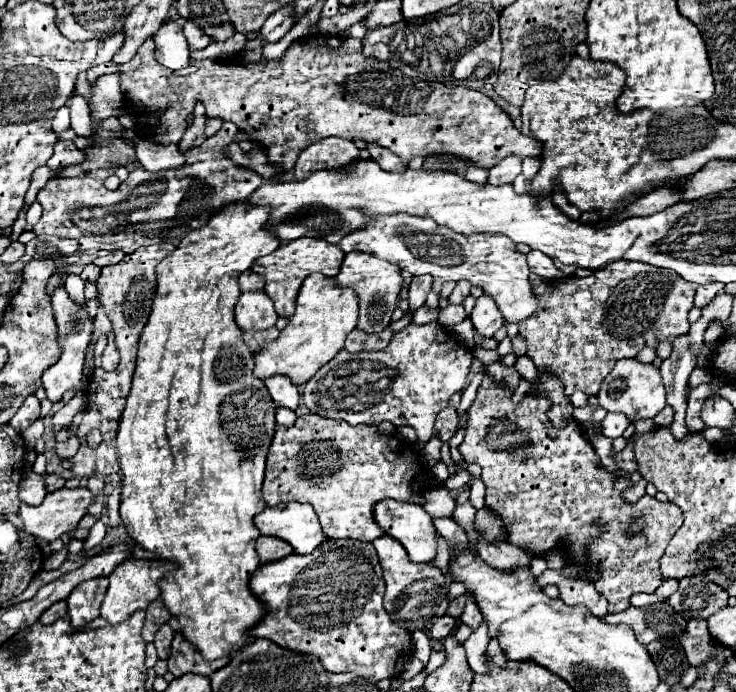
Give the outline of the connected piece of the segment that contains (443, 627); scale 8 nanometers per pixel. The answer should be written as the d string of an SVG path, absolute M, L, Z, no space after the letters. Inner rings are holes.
M448 614L440 616L440 618L434 620L434 624L430 628L430 636L436 638L436 640L442 640L442 638L446 638L450 634L452 626L454 626L454 618L452 616L448 616Z

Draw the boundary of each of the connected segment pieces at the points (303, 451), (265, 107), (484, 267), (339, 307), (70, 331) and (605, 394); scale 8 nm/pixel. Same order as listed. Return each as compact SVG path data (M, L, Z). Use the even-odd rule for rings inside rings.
M316 414L298 416L294 426L278 426L266 464L264 478L264 500L268 506L278 506L278 502L308 502L314 506L320 520L322 532L328 538L352 538L360 542L374 542L382 536L382 530L374 518L374 506L384 498L396 498L402 502L424 504L424 492L410 488L410 482L422 472L422 460L410 442L402 440L398 434L380 434L376 426L370 424L344 424L340 420L324 420Z
M310 36L310 38L296 40L278 60L266 60L266 62L262 60L258 64L220 64L214 60L202 60L198 62L198 68L192 74L184 76L184 74L172 74L168 72L168 68L156 62L154 40L148 38L128 64L122 66L114 66L112 62L100 64L88 72L88 82L92 84L98 76L108 72L120 72L122 74L120 86L124 96L132 102L142 102L146 106L144 114L158 114L158 116L148 116L152 128L146 128L146 134L164 130L166 134L162 144L178 142L184 132L184 120L194 110L194 102L204 102L206 116L210 118L218 116L222 120L234 122L240 130L250 134L252 142L258 142L266 150L268 162L278 164L284 170L294 168L296 156L300 154L300 148L308 144L308 140L322 140L331 136L376 142L398 154L404 162L408 162L414 156L454 154L464 160L472 160L472 164L476 166L490 168L492 164L500 162L504 156L510 154L516 154L520 158L542 154L540 142L516 130L508 114L502 108L498 108L488 96L464 86L448 88L440 82L408 80L406 76L402 76L402 72L396 72L396 68L392 68L390 64L362 56L360 48L362 48L362 40L356 38ZM378 72L392 72L392 84L390 80L382 80Z
M396 214L396 216L380 216L372 228L364 228L364 232L352 232L342 242L342 252L366 252L380 260L388 260L396 264L400 270L410 272L412 276L430 274L434 278L434 290L438 292L444 282L468 280L472 286L480 286L486 294L494 298L498 308L504 314L508 324L518 324L530 318L540 300L532 292L532 284L528 280L528 264L526 256L516 252L516 244L506 236L494 234L472 234L464 236L452 232L450 228L436 226L434 220L424 220L418 216Z
M312 274L304 280L298 298L296 312L288 318L280 336L252 354L254 374L260 380L266 380L276 374L284 374L292 384L306 384L326 362L330 362L342 348L348 332L356 328L358 320L358 300L352 288L338 288L334 278Z
M60 272L60 278L62 278L62 284L56 286L56 290L52 292L52 310L54 310L54 320L58 326L58 344L62 348L62 354L60 354L58 362L52 364L50 368L46 368L42 374L42 386L46 390L46 398L52 402L60 400L66 390L80 390L82 378L84 378L84 372L82 372L84 356L86 356L86 348L88 348L92 330L94 330L94 320L88 316L86 306L76 304L64 288L66 272Z
M636 358L618 360L600 386L598 402L608 412L624 412L630 422L638 422L642 418L654 418L666 406L664 384L658 368L654 368L652 364L642 364Z

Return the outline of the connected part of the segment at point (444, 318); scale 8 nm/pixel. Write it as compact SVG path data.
M446 306L446 308L442 308L440 312L438 312L438 316L440 316L440 324L444 324L444 326L448 326L448 328L452 328L454 324L458 324L458 322L462 322L464 318L466 318L466 312L464 312L464 308L462 306Z

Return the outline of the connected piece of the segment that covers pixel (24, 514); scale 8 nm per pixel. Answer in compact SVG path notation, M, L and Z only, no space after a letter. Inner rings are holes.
M60 488L48 492L40 506L20 504L18 518L26 534L52 542L80 522L90 506L90 498L92 494L86 488Z

